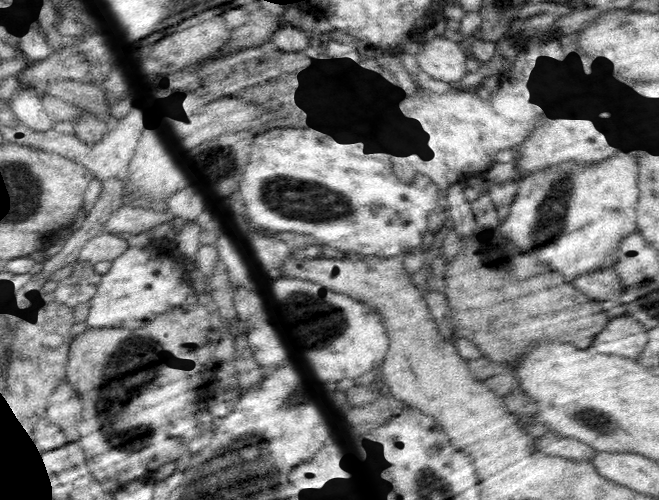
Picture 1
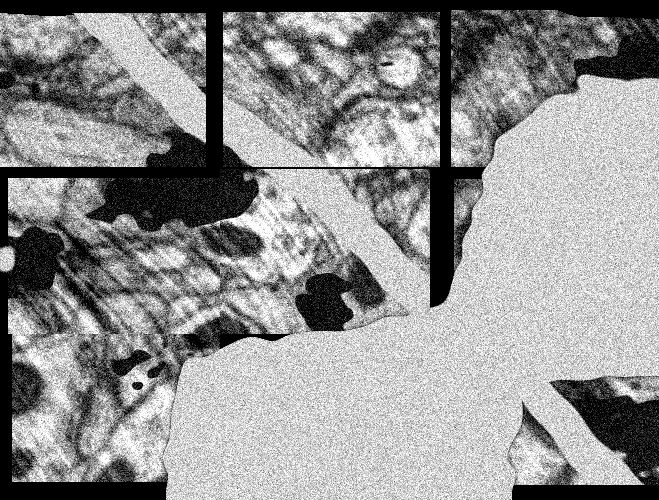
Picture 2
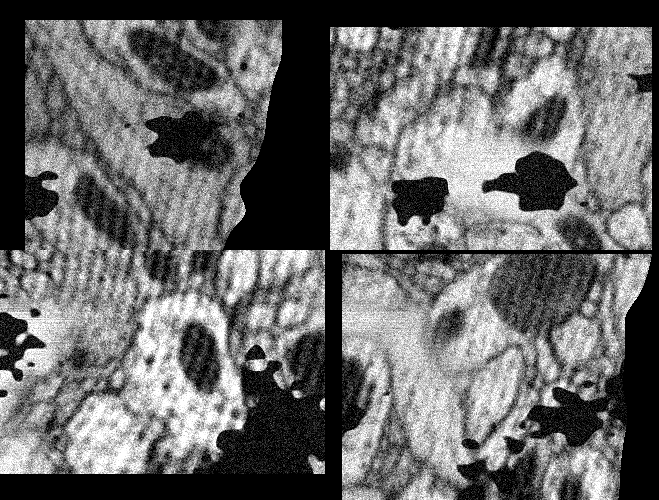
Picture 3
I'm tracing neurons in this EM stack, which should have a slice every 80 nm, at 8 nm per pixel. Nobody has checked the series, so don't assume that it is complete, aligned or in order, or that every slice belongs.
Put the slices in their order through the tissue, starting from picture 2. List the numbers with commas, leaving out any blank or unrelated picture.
2, 1, 3

